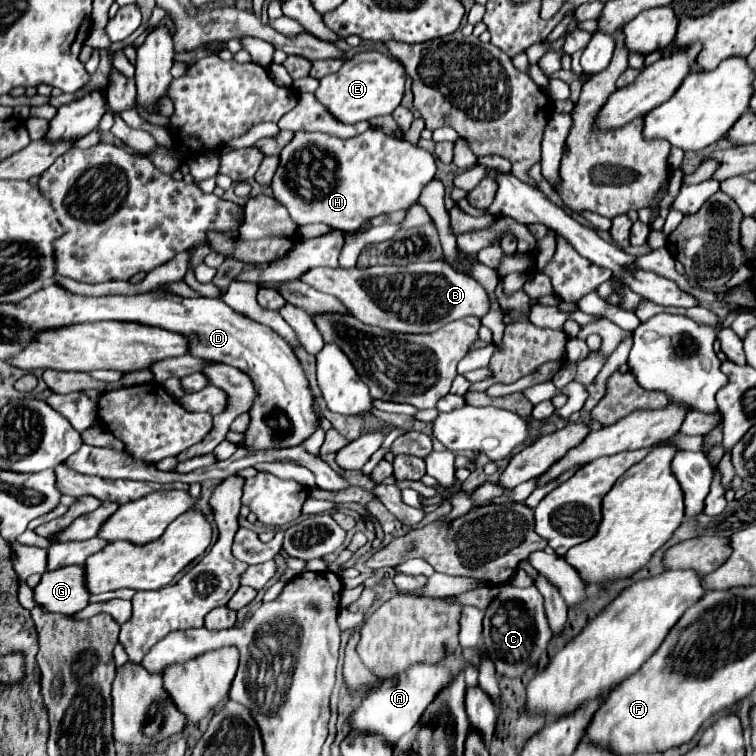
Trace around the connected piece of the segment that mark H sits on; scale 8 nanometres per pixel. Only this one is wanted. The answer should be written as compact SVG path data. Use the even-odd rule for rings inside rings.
M367 129L365 133L351 139L340 139L322 132L298 131L295 132L293 141L280 153L280 164L273 177L271 188L274 198L287 207L291 219L297 225L325 223L335 229L357 231L365 219L383 213L393 213L397 209L407 209L409 205L417 203L423 185L431 181L431 177L435 177L435 157L429 151L411 145L405 139L389 137L381 129ZM286 165L307 165L307 197L295 193L297 189L305 191L305 177L299 177L299 185L297 185L295 175L286 177ZM286 179L291 179L291 185L286 185Z

